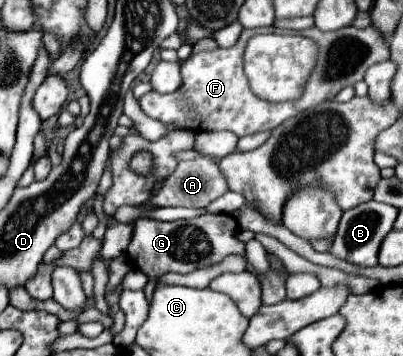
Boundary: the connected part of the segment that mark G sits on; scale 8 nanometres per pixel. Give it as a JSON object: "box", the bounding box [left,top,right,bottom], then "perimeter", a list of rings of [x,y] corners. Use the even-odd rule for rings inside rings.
{"box":[125,213,245,277],"perimeter":[[[205,213],[197,219],[185,221],[155,221],[155,219],[137,219],[133,225],[131,243],[125,251],[127,261],[141,269],[149,277],[161,277],[163,273],[191,273],[201,267],[219,263],[231,253],[245,253],[245,245],[237,239],[237,219],[227,213],[211,215]]]}

